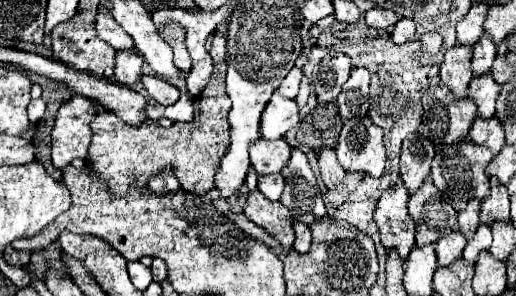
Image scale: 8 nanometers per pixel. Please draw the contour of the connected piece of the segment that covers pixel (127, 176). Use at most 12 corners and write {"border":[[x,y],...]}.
{"border":[[227,38],[193,122],[131,126],[95,102],[89,164],[123,196],[173,166],[197,196],[229,150]]}

